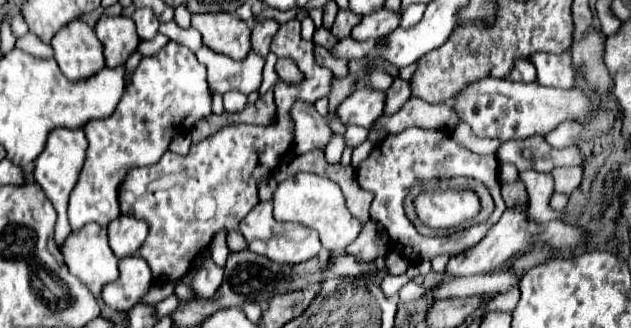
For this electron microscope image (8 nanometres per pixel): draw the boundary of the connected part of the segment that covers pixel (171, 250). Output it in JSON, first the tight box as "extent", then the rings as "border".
{"extent":[118,20,332,282],"border":[[[288,20],[286,24],[280,24],[274,40],[272,40],[272,52],[276,56],[288,56],[292,58],[298,68],[306,74],[306,80],[302,84],[276,84],[274,86],[274,98],[276,98],[276,120],[270,126],[250,126],[250,124],[236,124],[236,126],[226,126],[222,130],[218,130],[214,136],[192,144],[190,152],[186,156],[178,156],[170,150],[166,150],[164,158],[158,160],[154,166],[146,166],[146,168],[134,168],[132,174],[128,174],[128,188],[122,186],[118,188],[118,204],[120,204],[120,214],[124,216],[134,216],[138,220],[146,220],[150,224],[150,234],[142,246],[142,258],[148,262],[154,278],[160,282],[162,280],[180,280],[192,266],[194,258],[198,254],[202,254],[214,234],[220,228],[226,226],[238,226],[240,220],[258,204],[258,180],[266,174],[272,174],[274,168],[280,162],[280,156],[284,156],[294,140],[294,132],[292,132],[292,120],[290,120],[290,108],[296,100],[304,100],[304,102],[316,102],[318,98],[328,96],[330,92],[330,82],[332,82],[332,74],[328,68],[322,68],[314,62],[314,54],[312,54],[314,44],[304,40],[300,36],[300,22]]]}

